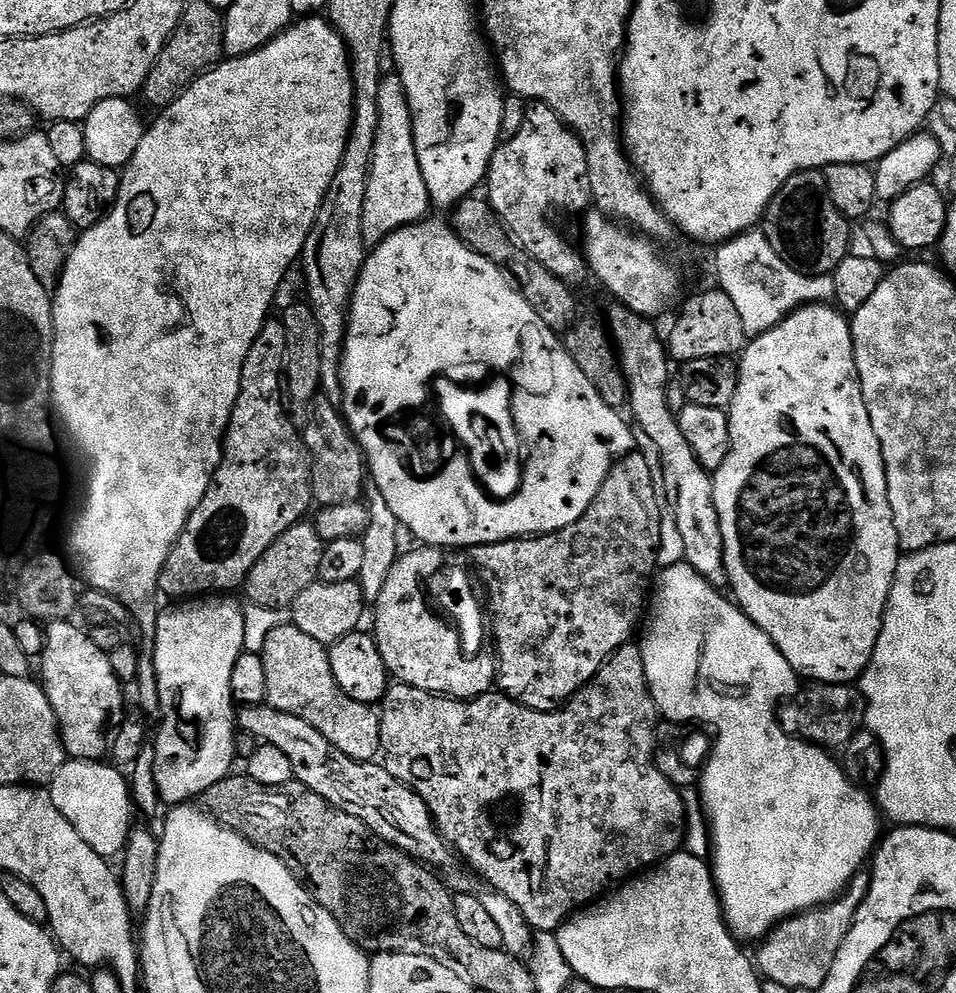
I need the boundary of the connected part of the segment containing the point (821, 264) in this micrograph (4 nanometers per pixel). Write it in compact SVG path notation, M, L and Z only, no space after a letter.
M823 171L799 172L774 194L764 211L762 231L770 246L782 261L807 276L824 276L833 273L852 247L853 225L834 206L830 190L826 190Z

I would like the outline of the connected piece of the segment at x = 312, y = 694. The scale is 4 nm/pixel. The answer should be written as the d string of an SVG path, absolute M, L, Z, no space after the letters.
M283 624L266 638L262 655L266 666L268 705L294 714L294 718L302 718L302 722L310 722L326 742L338 746L338 750L350 758L372 762L380 756L379 711L342 694L342 686L338 686L334 672L330 670L325 645L314 642L310 634L302 634L295 624Z

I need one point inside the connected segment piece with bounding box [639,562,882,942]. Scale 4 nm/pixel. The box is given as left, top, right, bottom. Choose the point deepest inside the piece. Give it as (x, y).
(790, 830)

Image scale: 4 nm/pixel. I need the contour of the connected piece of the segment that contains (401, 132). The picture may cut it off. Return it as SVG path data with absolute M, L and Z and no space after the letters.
M385 75L378 90L378 138L374 138L374 158L366 186L366 206L362 206L362 238L365 245L375 246L399 228L421 223L429 215L431 204L424 171L414 146L412 111L406 90L399 76Z

